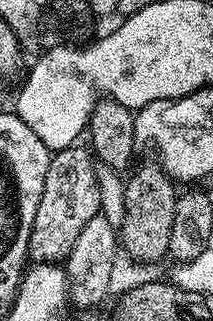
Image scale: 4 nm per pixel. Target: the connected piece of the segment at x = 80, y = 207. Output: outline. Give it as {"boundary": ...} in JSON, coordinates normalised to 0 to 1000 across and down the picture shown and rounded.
{"boundary":[[[385,449],[300,461],[239,489],[225,548],[207,548],[188,648],[169,648],[169,685],[150,685],[150,723],[122,776],[146,819],[305,819],[394,698],[469,664],[469,573],[451,573],[446,502],[441,480]]]}

